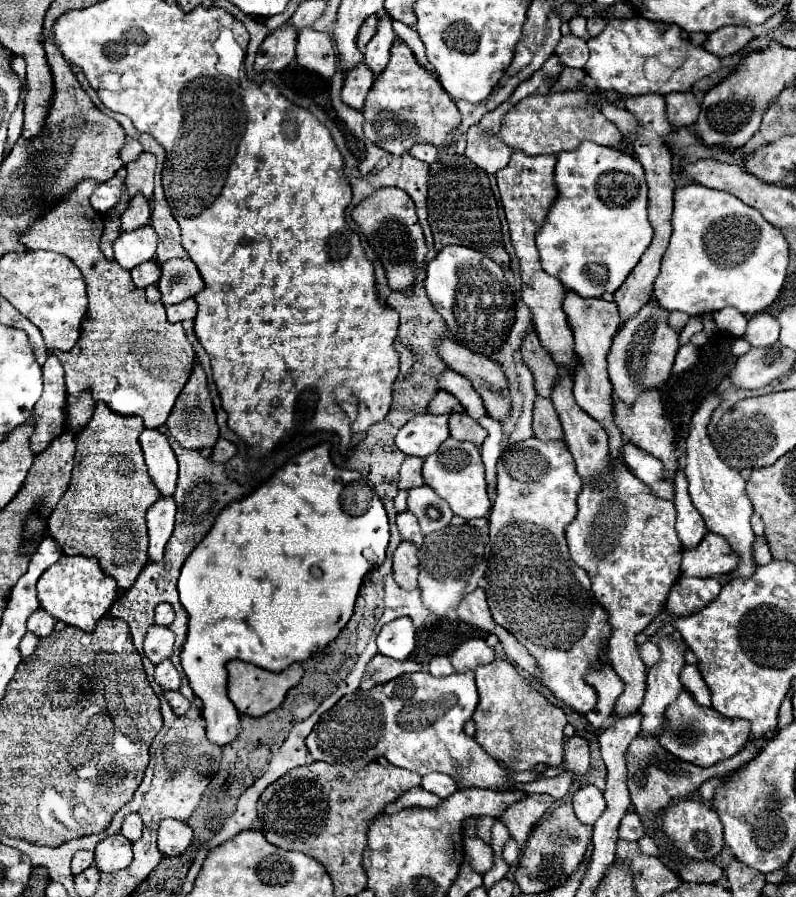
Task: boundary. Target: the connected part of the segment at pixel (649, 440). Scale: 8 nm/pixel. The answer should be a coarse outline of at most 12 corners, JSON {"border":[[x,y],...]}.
{"border":[[658,389],[614,401],[614,423],[640,451],[678,471],[674,427]]}

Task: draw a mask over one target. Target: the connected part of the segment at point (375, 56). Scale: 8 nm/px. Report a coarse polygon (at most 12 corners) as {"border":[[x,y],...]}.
{"border":[[380,11],[380,29],[364,49],[364,63],[378,77],[396,39],[390,17]]}

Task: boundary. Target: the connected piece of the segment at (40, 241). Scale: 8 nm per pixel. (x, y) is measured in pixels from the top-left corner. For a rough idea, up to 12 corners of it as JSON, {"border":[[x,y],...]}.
{"border":[[98,183],[22,235],[70,257],[88,319],[66,389],[166,423],[196,363],[180,323],[98,249]]}

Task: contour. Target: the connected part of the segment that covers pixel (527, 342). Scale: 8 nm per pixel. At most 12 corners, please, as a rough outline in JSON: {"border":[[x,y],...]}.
{"border":[[534,325],[522,341],[522,361],[538,395],[550,397],[556,363]]}

